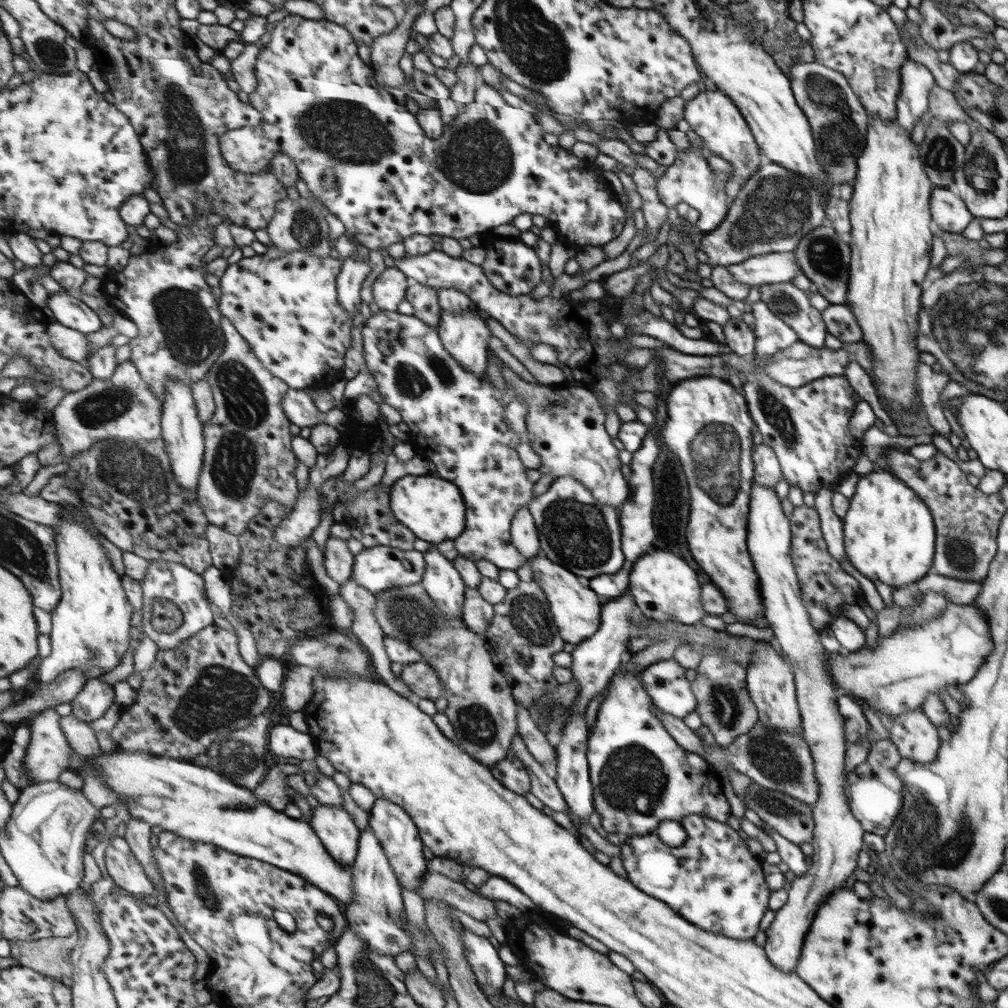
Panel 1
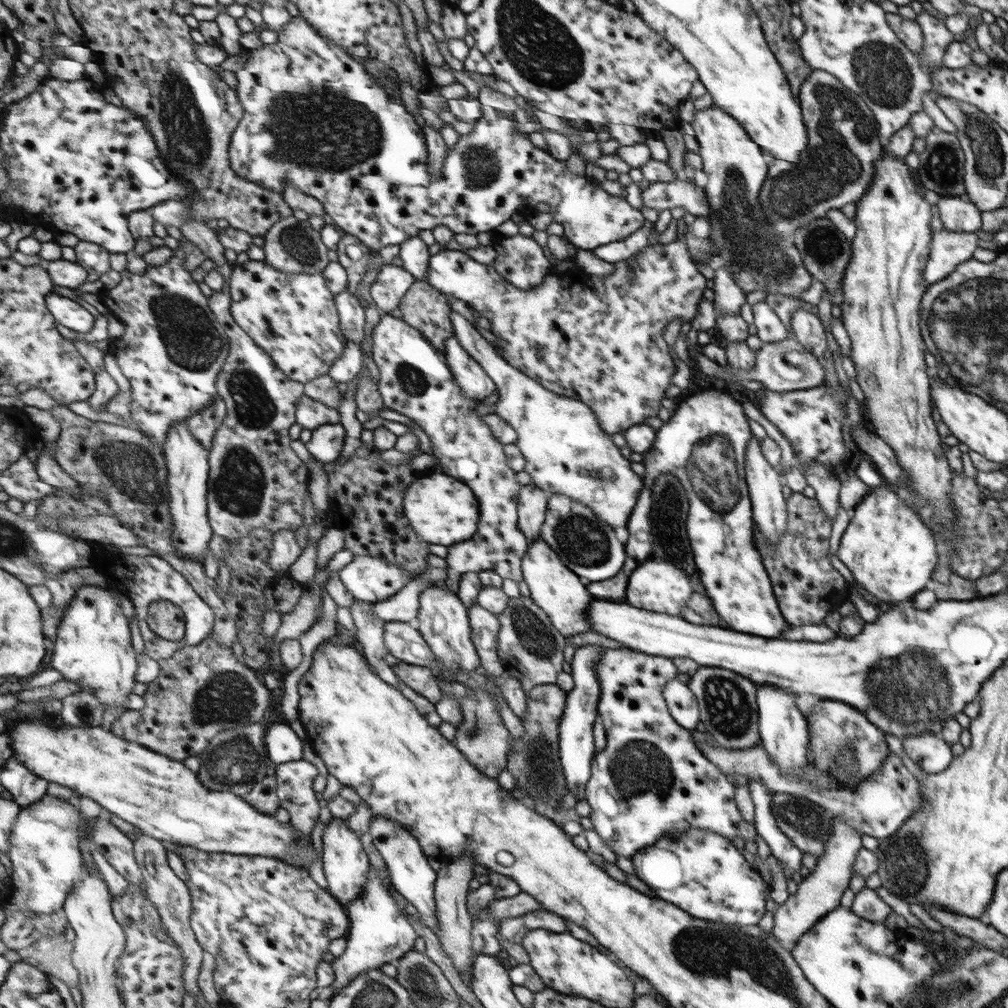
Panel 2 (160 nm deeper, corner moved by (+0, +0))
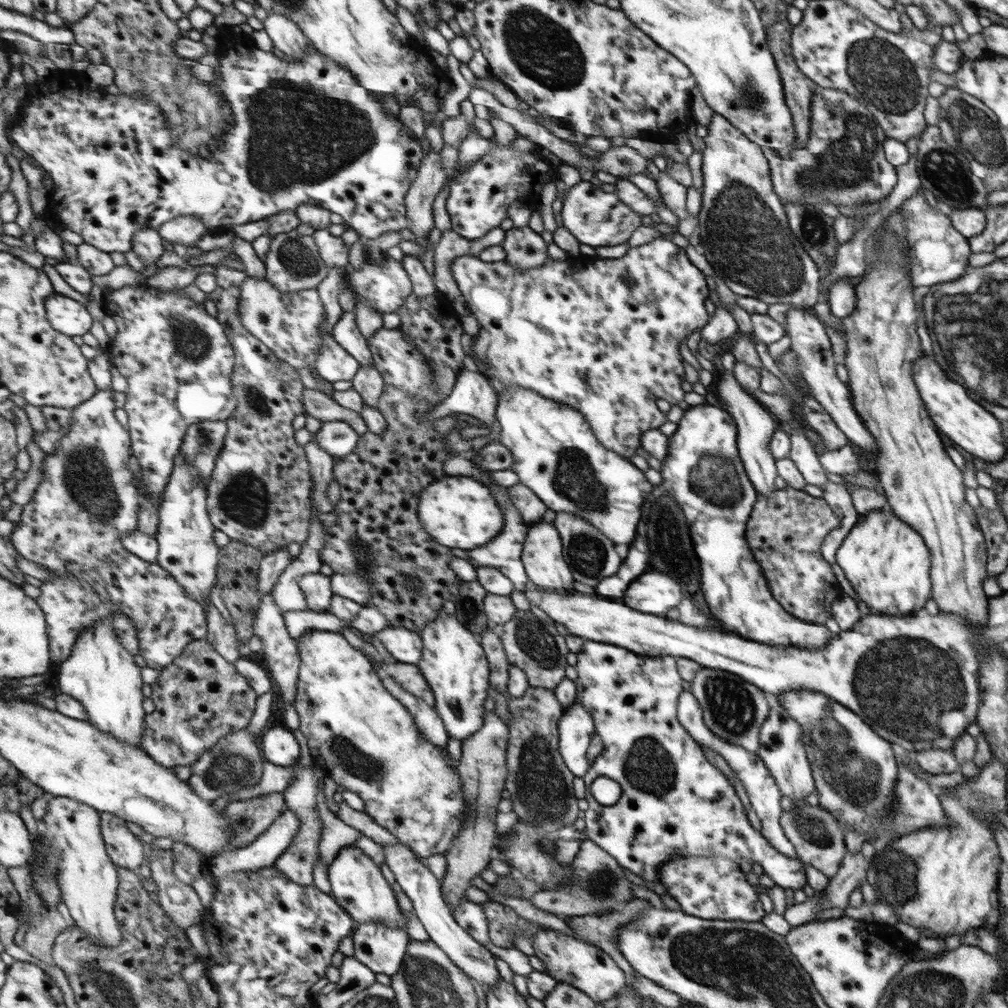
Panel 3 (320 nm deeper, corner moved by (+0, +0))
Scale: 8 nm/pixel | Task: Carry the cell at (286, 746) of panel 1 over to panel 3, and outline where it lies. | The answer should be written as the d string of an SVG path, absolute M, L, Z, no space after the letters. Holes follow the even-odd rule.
M273 727L259 738L267 761L279 766L293 766L301 758L301 746L295 734L285 727Z

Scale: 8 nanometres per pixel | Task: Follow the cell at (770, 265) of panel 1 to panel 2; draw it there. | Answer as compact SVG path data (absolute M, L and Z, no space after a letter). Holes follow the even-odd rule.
M721 266L714 270L712 281L712 308L716 316L738 314L744 303L745 293L733 282L730 268Z

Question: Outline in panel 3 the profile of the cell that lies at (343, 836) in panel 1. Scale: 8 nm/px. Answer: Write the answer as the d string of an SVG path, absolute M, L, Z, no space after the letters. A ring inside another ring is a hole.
M344 846L337 855L336 861L328 867L327 873L332 888L331 895L358 924L385 923L389 924L389 927L399 927L408 933L409 923L405 922L401 908L397 904L396 894L391 890L391 885L380 865L358 846Z

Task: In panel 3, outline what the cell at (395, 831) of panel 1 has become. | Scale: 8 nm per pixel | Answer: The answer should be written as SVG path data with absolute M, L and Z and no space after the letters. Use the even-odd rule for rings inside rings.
M402 842L388 844L388 846L384 846L384 849L386 850L387 865L395 873L397 882L407 896L411 898L416 916L425 926L431 941L435 942L458 968L474 979L485 991L493 989L501 981L501 974L499 974L499 968L495 962L496 957L456 921L452 908L443 897L443 884L439 882L438 876L429 868L424 858Z

